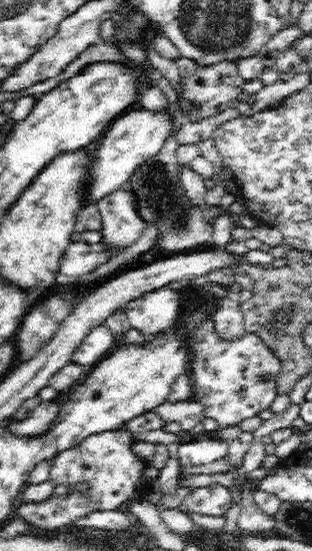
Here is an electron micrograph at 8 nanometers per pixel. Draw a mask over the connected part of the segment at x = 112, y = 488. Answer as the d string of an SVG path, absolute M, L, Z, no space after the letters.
M128 429L96 433L82 444L66 449L50 461L50 479L54 485L80 485L86 483L86 497L93 511L116 511L128 499L146 495L148 485L144 483L142 471L149 465L132 452L132 435Z

